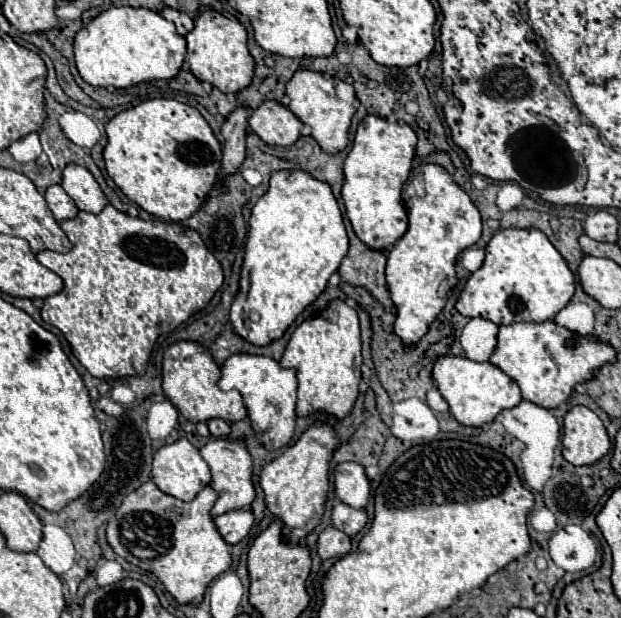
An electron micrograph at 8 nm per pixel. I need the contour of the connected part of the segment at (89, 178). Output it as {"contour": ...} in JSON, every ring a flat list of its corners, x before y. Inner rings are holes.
{"contour":[[67,165,63,171,61,187,67,191,67,195,75,201,75,205,81,211,99,213,107,205,107,199,101,187,85,167]]}

